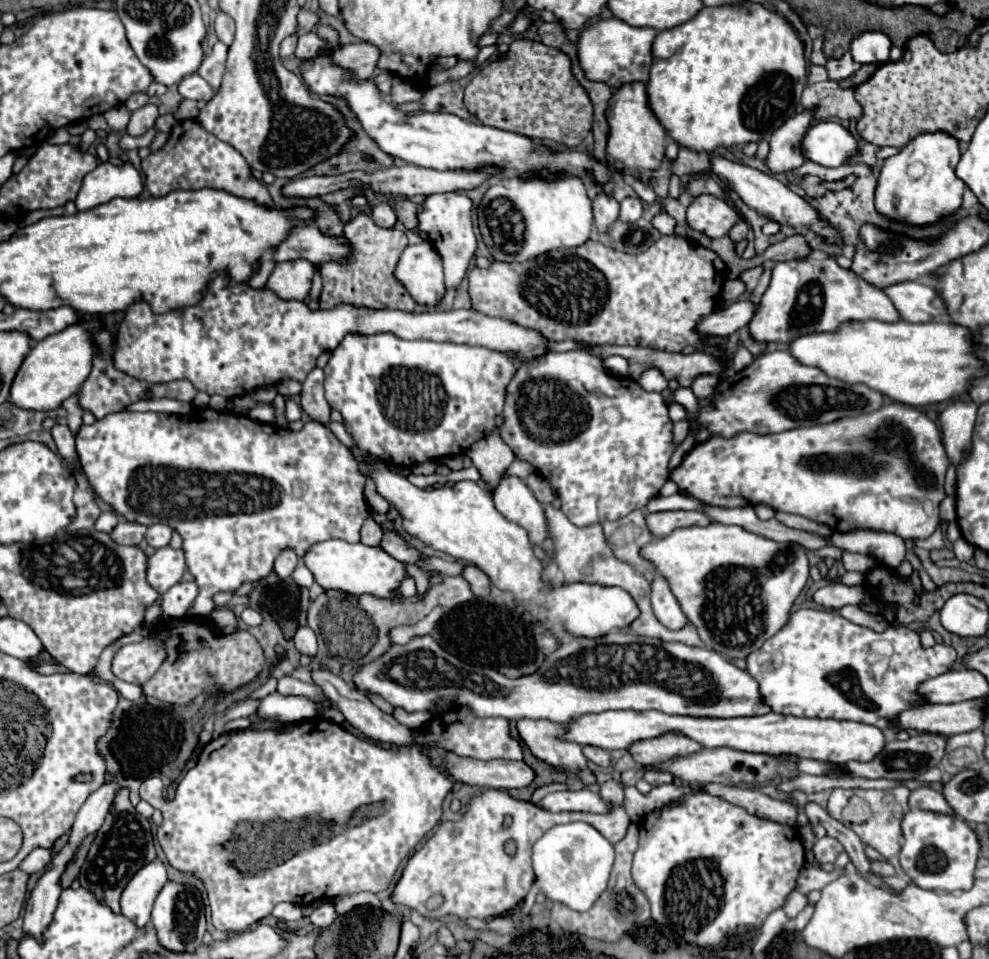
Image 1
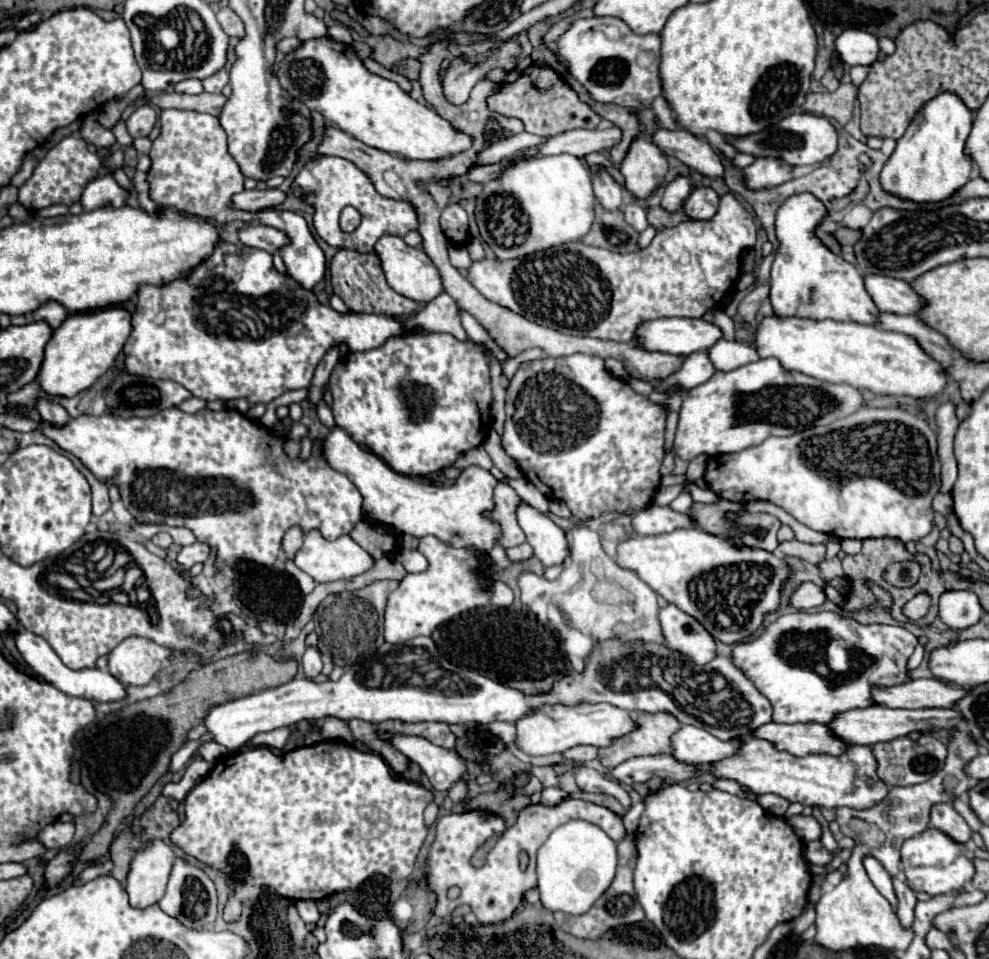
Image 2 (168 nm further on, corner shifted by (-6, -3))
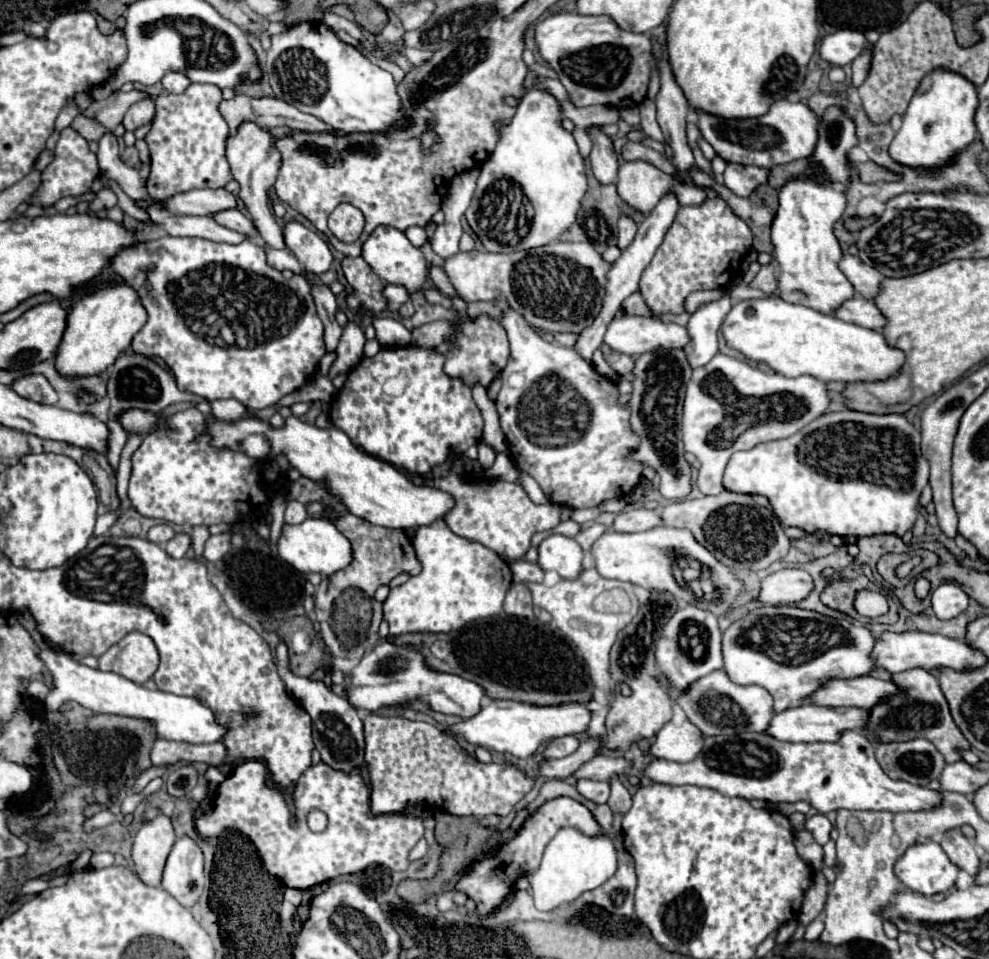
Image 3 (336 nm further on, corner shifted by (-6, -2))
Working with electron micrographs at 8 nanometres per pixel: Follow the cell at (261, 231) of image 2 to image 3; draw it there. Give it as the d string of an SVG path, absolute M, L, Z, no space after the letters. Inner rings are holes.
M224 209L224 211L218 211L212 215L212 219L222 225L222 227L228 227L228 229L234 229L234 231L240 231L244 235L248 235L250 239L256 237L256 227L254 223L244 215L240 213L238 209Z

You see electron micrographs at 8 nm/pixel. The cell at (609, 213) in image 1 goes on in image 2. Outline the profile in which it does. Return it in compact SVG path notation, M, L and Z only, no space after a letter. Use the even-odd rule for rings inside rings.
M598 172L594 176L594 194L596 194L596 200L602 208L614 212L614 210L620 210L622 208L622 202L624 202L624 190L622 186L606 172Z

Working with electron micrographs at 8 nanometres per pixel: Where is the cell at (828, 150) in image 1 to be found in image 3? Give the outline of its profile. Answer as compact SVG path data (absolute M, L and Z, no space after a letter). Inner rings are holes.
M774 101L768 113L754 119L724 119L718 115L710 115L706 111L696 109L698 113L698 129L704 141L708 141L716 155L720 155L728 163L740 165L756 165L756 167L774 167L782 163L790 163L796 159L808 157L818 141L818 117L810 111L808 105L800 101Z

